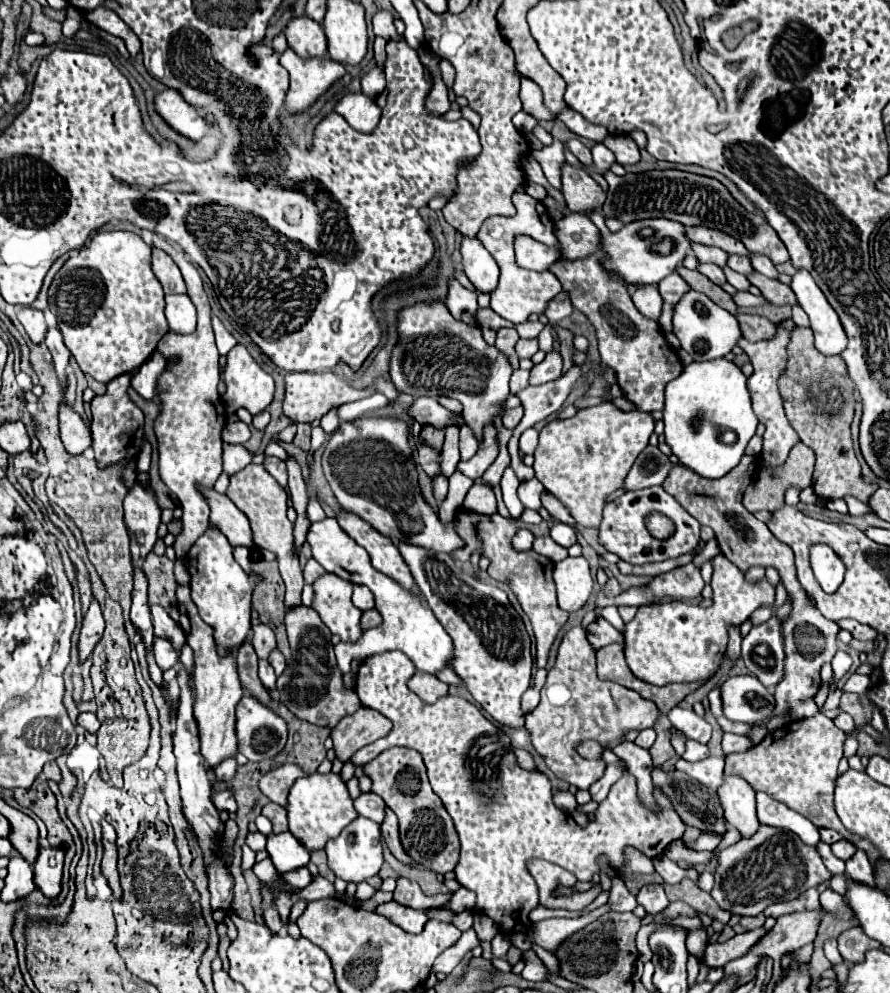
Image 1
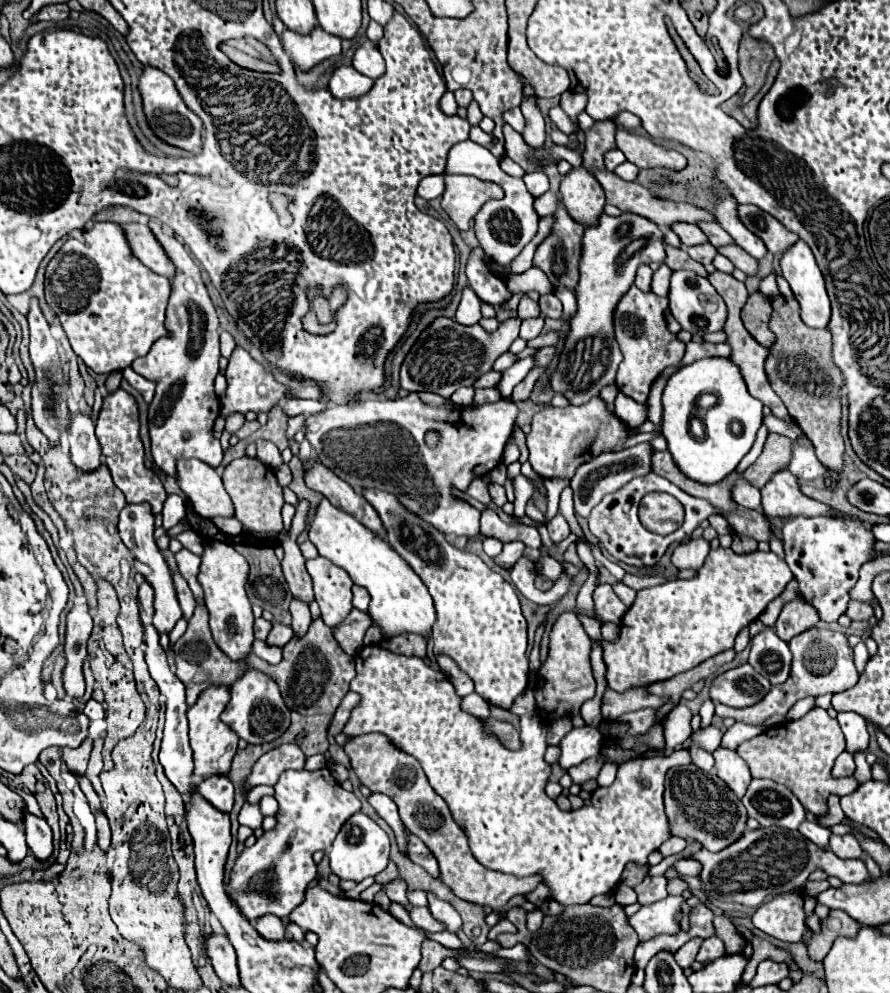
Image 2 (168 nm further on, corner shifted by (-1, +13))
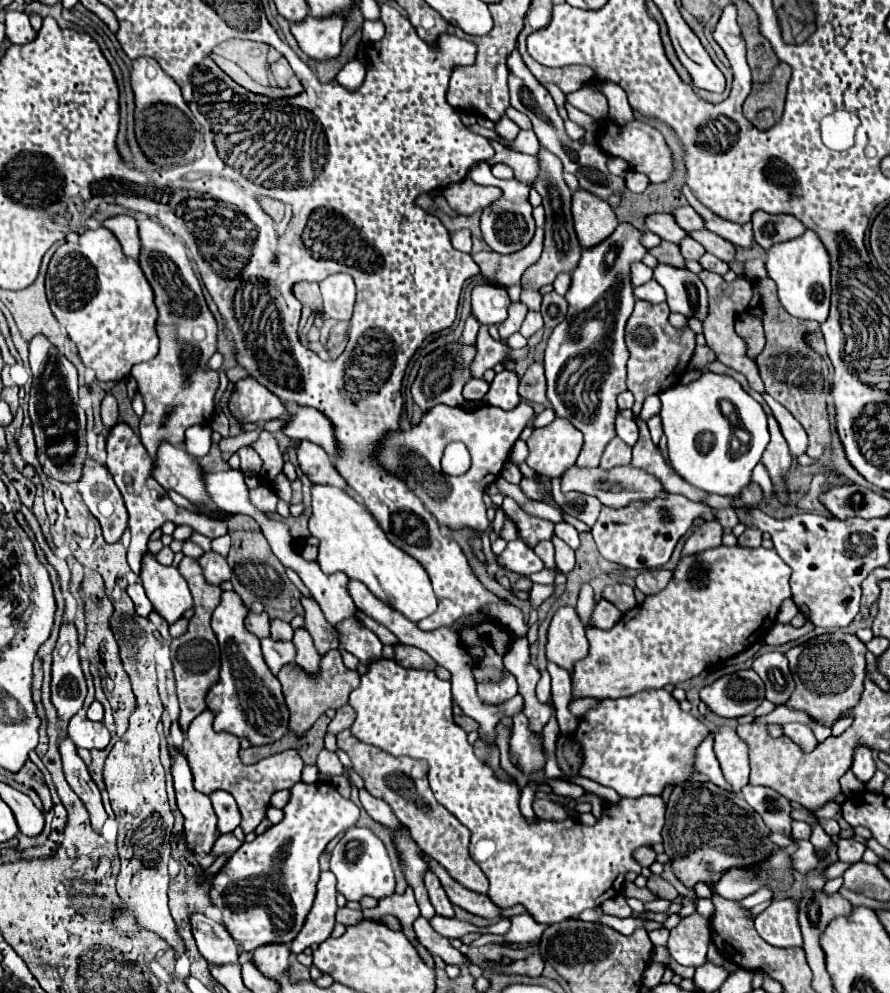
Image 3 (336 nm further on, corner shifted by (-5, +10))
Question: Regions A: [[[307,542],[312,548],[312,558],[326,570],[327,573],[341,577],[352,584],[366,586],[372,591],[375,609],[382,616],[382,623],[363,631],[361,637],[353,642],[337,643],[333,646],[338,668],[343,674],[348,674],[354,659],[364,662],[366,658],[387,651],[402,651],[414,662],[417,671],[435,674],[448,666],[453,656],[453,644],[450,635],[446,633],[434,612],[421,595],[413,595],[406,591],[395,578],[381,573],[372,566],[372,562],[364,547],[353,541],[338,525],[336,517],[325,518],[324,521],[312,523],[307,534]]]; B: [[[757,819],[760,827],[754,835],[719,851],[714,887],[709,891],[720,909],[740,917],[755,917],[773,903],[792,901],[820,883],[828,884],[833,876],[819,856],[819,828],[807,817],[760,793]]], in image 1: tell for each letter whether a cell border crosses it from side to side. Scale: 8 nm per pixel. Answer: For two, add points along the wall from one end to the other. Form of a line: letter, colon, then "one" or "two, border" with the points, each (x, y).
A: one
B: two, border (760, 824), (767, 824), (771, 827), (791, 831), (804, 843), (817, 847)

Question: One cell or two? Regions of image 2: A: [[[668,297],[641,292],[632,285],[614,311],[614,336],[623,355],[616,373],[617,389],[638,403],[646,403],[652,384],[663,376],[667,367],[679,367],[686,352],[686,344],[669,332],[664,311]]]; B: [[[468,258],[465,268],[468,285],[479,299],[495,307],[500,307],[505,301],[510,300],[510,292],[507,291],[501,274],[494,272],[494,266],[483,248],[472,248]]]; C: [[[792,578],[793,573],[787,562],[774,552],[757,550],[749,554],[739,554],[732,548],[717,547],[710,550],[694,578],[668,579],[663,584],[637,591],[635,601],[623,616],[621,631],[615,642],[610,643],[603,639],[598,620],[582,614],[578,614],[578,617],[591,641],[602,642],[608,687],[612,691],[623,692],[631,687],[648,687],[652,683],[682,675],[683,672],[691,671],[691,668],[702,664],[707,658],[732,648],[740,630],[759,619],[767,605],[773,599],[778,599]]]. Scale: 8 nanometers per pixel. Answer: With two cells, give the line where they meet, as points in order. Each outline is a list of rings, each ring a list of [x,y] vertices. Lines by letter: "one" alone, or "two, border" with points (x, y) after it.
A: one
B: one
C: one

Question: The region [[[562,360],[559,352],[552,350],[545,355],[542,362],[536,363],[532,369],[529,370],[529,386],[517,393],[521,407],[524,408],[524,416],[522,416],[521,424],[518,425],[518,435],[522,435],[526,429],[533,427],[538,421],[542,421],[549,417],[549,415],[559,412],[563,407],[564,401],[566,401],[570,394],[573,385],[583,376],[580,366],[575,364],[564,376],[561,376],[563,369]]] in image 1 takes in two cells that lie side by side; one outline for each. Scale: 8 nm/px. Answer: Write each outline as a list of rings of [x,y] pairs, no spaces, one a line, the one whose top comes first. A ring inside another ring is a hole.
[[[552,350],[545,355],[540,363],[533,365],[529,370],[529,386],[543,385],[550,381],[555,381],[562,374],[562,357],[556,350]]]
[[[574,364],[564,376],[560,376],[555,381],[528,386],[519,391],[517,396],[521,407],[524,408],[524,416],[522,416],[521,424],[518,425],[518,435],[522,435],[526,429],[533,427],[538,421],[559,412],[573,385],[581,379],[582,374],[580,366]]]

